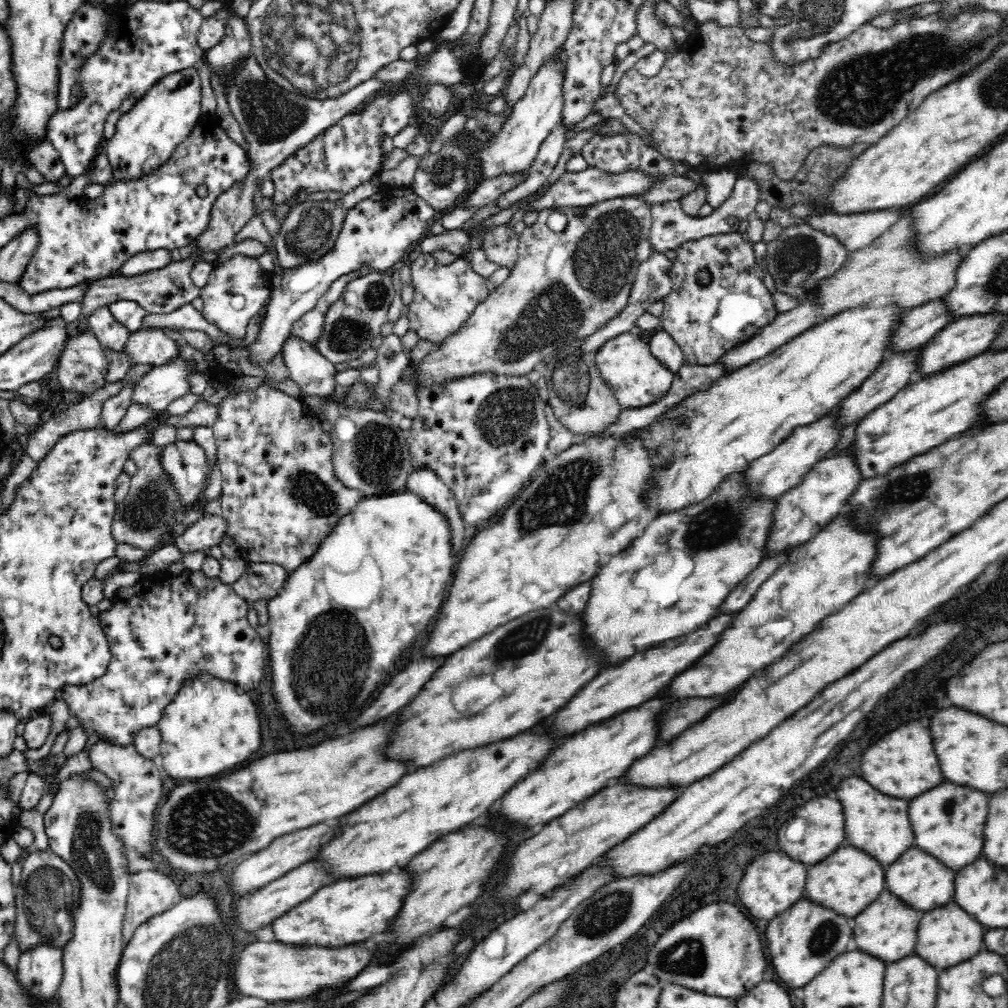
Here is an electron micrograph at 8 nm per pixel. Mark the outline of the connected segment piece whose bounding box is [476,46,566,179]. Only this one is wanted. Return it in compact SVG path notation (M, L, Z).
M562 46L556 47L538 72L532 77L526 94L514 104L512 112L508 114L506 122L498 130L498 136L488 139L487 146L476 152L480 156L483 166L483 176L493 177L502 174L518 174L520 171L530 172L532 162L537 159L541 142L556 127L562 117L564 108L564 76L566 76L566 62L560 57Z

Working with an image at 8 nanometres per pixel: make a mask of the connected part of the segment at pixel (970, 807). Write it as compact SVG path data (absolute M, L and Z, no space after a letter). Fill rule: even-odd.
M940 784L938 788L932 788L930 792L924 792L922 796L914 798L910 802L910 824L914 828L914 842L918 848L922 848L924 852L930 852L930 856L934 856L936 860L942 860L942 864L946 864L946 868L950 870L962 870L966 864L972 864L982 850L982 828L984 828L984 820L988 814L988 798L984 792L976 792L964 786L956 786L956 784Z

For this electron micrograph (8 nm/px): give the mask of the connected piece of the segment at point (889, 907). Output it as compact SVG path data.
M882 892L878 900L874 900L854 918L854 942L860 952L870 952L870 956L878 956L878 960L882 962L898 962L902 960L902 956L912 954L920 918L922 912L918 916L918 912L904 906L896 896L892 896L890 892Z

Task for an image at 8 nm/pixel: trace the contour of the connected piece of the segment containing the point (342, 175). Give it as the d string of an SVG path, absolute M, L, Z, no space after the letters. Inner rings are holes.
M408 94L400 96L378 96L358 114L346 114L336 124L330 125L308 144L294 154L288 156L270 172L274 179L275 192L273 198L278 202L276 214L282 216L284 202L292 198L300 188L314 192L314 190L338 190L348 194L356 186L370 180L380 168L382 150L378 150L378 138L384 134L398 134L402 128L408 126L408 110L412 108L412 100Z

